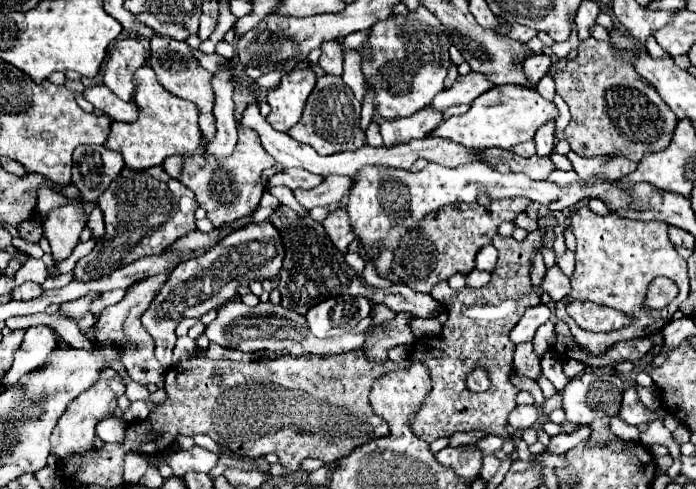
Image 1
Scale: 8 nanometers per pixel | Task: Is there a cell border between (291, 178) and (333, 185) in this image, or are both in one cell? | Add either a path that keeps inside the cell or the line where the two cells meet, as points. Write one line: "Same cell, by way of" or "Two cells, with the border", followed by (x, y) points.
Two cells, with the border (293, 191), (297, 189), (311, 190), (312, 188), (319, 186), (324, 181), (325, 177)

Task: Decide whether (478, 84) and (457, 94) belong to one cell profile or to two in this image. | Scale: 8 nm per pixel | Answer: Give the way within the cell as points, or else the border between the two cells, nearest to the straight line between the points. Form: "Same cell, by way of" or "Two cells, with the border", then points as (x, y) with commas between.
Same cell, by way of (458, 93)

